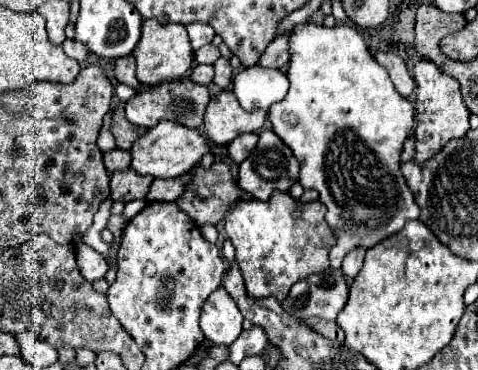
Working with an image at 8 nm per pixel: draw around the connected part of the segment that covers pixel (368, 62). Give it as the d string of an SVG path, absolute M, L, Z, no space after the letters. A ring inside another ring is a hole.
M305 23L305 25L297 25L295 27L295 35L291 35L291 63L289 63L289 69L287 69L287 77L289 77L289 91L285 95L283 101L271 105L269 109L269 119L273 123L273 131L283 139L283 143L293 151L293 155L297 157L297 161L301 163L301 169L299 169L299 183L303 185L303 189L315 189L319 191L319 201L327 207L327 213L325 213L325 221L327 225L331 227L331 231L335 233L335 245L331 247L329 251L329 259L331 259L331 267L341 267L341 261L343 257L353 251L353 249L371 249L375 247L377 243L381 243L383 239L395 235L397 231L401 231L405 227L407 221L411 219L417 219L419 217L419 207L415 203L415 197L411 195L411 189L407 187L405 183L405 177L401 175L401 153L403 153L403 143L413 127L413 103L407 101L405 97L401 97L391 79L389 79L389 73L385 67L381 67L375 57L369 53L367 49L367 43L365 39L361 37L361 33L353 27L347 27L347 25L339 25L339 27L323 27L323 25L311 25L311 23Z

